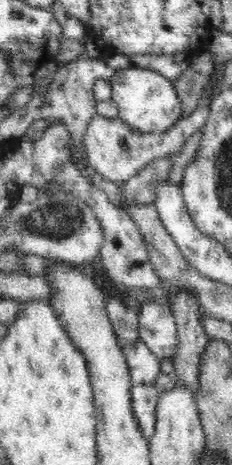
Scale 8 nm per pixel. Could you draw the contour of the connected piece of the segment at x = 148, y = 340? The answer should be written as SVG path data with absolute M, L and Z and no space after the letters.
M148 302L139 308L139 338L158 360L172 358L177 345L177 326L173 313L161 302Z

